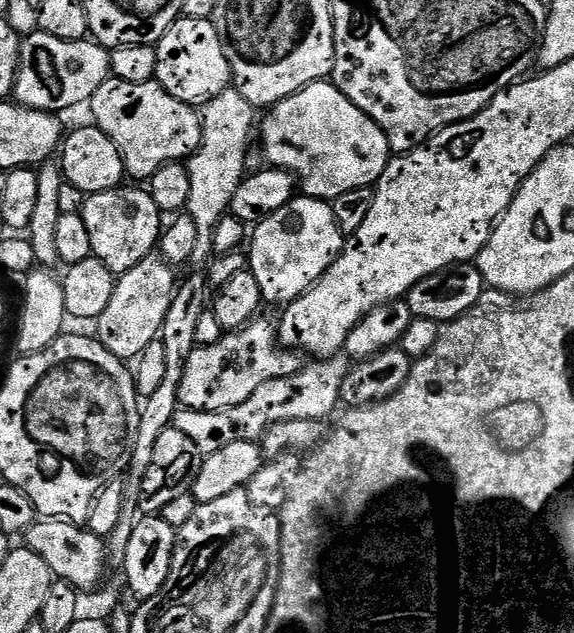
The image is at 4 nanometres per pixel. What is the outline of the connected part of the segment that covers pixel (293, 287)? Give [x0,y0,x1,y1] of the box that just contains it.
[248,195,344,307]

